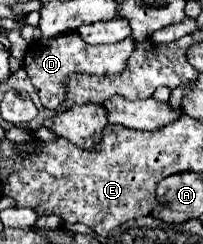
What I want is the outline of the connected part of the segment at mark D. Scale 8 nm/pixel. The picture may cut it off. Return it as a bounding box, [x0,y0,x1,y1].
[23,32,135,112]

